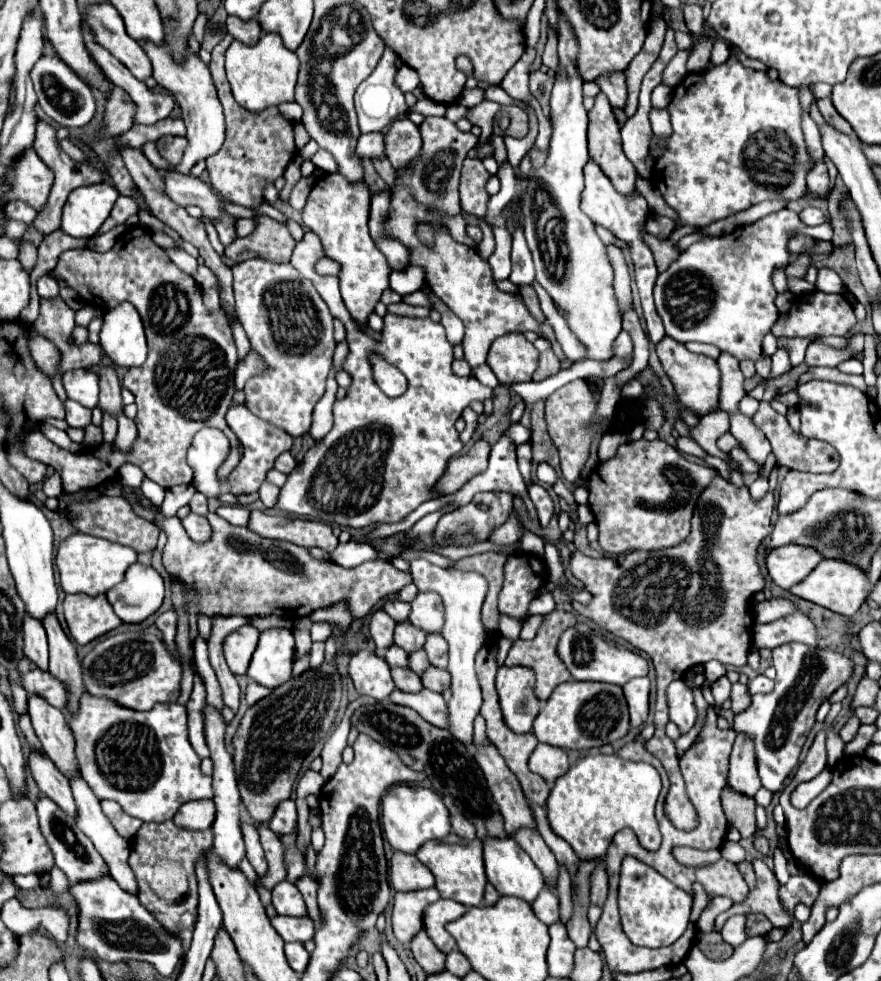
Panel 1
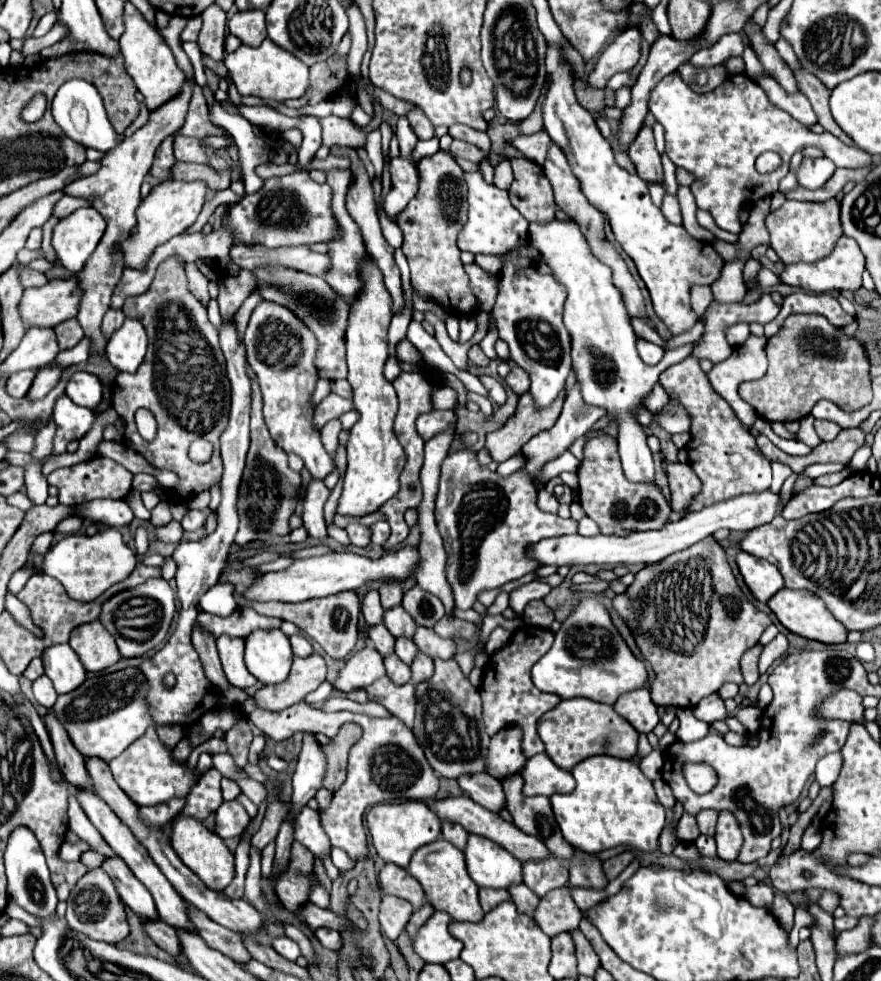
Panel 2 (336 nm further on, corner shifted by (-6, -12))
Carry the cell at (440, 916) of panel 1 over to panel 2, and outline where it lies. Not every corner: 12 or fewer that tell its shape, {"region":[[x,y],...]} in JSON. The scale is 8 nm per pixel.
{"region":[[434,912],[414,940],[424,962],[458,958],[462,942],[448,932],[452,918]]}

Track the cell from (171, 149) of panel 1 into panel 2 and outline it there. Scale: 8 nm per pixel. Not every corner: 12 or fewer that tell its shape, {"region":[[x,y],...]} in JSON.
{"region":[[174,136],[174,156],[180,162],[206,162],[198,138]]}

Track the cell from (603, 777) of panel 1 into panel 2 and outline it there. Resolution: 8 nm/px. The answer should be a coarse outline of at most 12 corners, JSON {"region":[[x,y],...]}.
{"region":[[590,756],[550,798],[568,844],[654,852],[664,806],[630,760]]}

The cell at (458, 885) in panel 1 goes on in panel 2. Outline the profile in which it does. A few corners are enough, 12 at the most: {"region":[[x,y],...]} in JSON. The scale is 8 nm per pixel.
{"region":[[418,848],[408,870],[428,902],[456,922],[482,920],[464,852]]}

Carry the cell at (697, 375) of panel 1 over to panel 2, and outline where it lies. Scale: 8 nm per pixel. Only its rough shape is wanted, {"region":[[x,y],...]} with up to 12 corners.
{"region":[[698,360],[660,374],[690,416],[690,510],[770,488],[770,462]]}

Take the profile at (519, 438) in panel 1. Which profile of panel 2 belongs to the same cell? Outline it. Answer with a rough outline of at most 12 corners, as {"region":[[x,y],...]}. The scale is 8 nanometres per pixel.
{"region":[[572,218],[530,222],[528,242],[566,288],[582,398],[618,424],[628,480],[654,480],[638,422],[646,366],[612,270]]}

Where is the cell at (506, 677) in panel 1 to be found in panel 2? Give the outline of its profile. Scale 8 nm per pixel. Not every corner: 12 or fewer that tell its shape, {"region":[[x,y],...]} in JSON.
{"region":[[502,728],[488,748],[488,774],[506,778],[524,768],[522,730]]}

